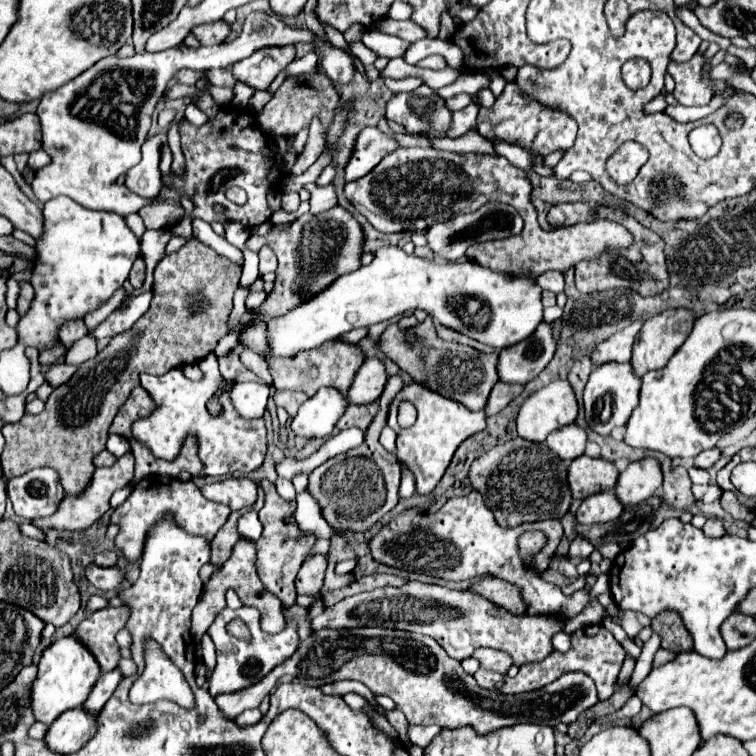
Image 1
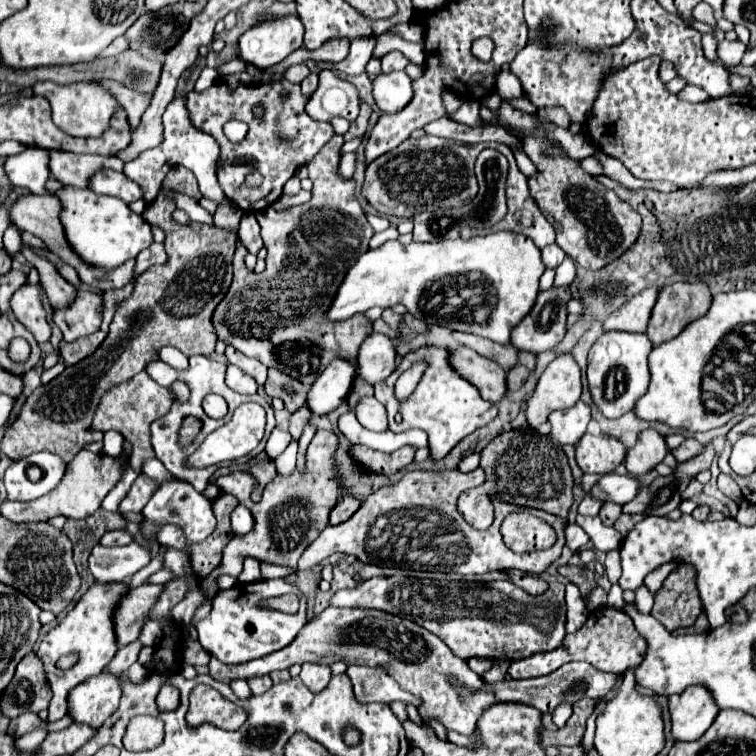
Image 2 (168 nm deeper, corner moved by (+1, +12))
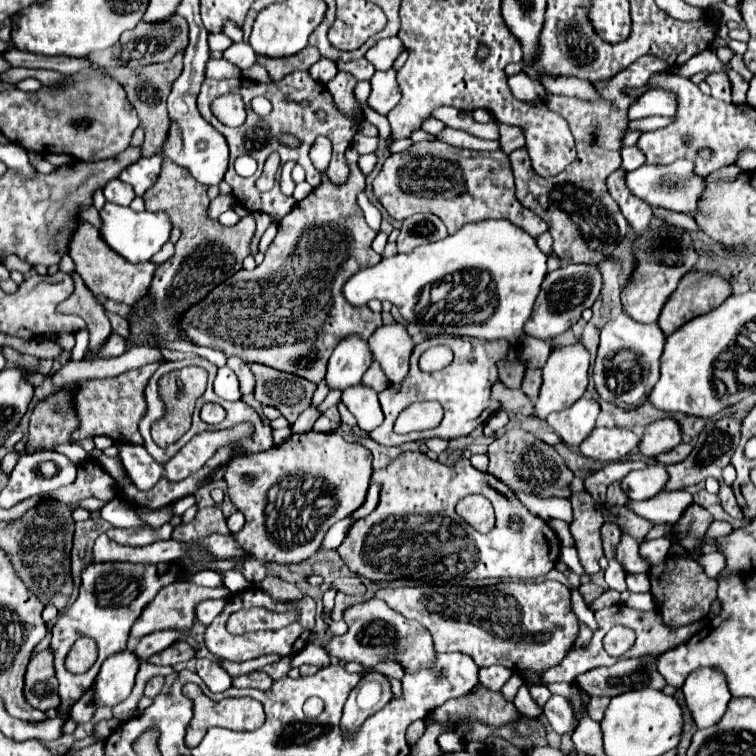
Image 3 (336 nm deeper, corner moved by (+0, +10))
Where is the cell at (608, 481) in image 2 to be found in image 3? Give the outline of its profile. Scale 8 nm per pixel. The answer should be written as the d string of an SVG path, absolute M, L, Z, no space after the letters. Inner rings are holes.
M648 466L644 470L634 470L628 476L624 476L622 486L624 486L628 498L638 502L638 500L648 500L648 498L656 496L662 490L666 480L668 480L668 476L666 476L664 466Z

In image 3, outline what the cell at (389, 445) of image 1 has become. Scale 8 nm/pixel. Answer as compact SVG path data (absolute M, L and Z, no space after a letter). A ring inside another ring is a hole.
M352 386L348 390L342 392L342 402L346 404L346 408L356 416L358 426L362 430L372 432L374 428L378 428L384 420L382 408L378 404L378 396L374 390L368 390L366 386Z

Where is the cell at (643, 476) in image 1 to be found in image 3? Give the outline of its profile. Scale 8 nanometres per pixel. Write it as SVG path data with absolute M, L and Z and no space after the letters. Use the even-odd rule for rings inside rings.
M672 418L658 420L654 424L648 424L644 430L644 436L638 444L638 450L646 458L654 458L658 454L664 454L680 444L680 426Z

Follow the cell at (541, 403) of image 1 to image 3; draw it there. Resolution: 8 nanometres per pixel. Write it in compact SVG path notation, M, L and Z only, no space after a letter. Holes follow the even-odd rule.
M580 342L572 344L572 346L564 346L564 348L550 354L550 358L546 360L546 364L542 368L544 382L542 382L542 388L540 388L540 396L534 404L536 416L540 420L546 420L550 412L570 408L578 398L582 398L582 394L588 386L588 366L590 366L590 354Z

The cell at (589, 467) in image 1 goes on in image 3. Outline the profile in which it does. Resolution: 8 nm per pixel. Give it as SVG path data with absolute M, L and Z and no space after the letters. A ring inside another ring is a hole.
M594 428L592 434L580 444L580 454L602 464L620 462L638 446L638 436L626 428Z

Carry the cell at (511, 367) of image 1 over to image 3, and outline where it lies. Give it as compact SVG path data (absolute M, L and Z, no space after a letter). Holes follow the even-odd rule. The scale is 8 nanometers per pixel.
M570 264L550 272L542 282L542 290L536 298L532 316L524 324L524 334L540 340L554 340L580 318L584 308L590 308L596 302L600 288L602 288L602 278L596 266Z

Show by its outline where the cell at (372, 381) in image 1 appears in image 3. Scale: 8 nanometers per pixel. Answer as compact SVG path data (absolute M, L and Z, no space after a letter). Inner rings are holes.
M402 324L380 326L370 338L368 346L374 360L382 366L382 372L392 384L398 384L408 372L408 358L414 342Z

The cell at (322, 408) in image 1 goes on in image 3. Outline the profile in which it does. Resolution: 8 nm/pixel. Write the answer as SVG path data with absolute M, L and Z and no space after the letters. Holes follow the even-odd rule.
M356 336L344 338L340 346L332 352L328 360L328 372L326 372L326 384L330 390L346 390L362 380L362 374L372 364L372 354L368 350L368 344Z

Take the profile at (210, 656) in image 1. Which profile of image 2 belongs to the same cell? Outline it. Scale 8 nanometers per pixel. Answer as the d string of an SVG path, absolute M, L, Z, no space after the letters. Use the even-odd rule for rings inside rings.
M335 606L325 608L311 622L307 622L299 636L279 652L242 664L223 664L217 658L211 658L209 676L221 682L231 682L233 678L247 680L251 676L287 670L293 664L331 664L337 660L345 664L361 664L363 660L363 664L367 666L385 668L403 690L421 696L423 704L419 706L419 714L423 720L435 716L447 730L453 730L463 736L473 736L473 726L477 724L477 718L483 714L485 708L489 708L495 702L523 702L535 706L543 714L551 714L551 708L561 702L573 704L585 696L605 696L617 682L617 676L613 674L611 678L557 678L557 674L551 672L551 676L547 674L531 680L509 678L505 682L489 686L481 680L479 674L475 674L465 664L465 660L453 656L451 650L435 634L421 628L419 624L393 614L383 614L381 610L373 608L361 610Z

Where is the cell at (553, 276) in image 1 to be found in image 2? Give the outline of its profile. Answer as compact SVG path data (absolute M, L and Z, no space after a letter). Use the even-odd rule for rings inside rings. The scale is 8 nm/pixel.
M549 244L547 248L541 250L541 254L543 254L543 262L547 268L557 268L565 258L565 252L557 244Z

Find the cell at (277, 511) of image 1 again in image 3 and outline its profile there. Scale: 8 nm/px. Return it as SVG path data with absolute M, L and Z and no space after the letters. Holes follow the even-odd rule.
M316 432L294 434L280 446L272 446L272 450L236 458L228 464L224 480L228 484L228 496L234 502L234 506L244 514L246 524L238 534L232 536L246 554L256 556L262 562L300 564L318 550L324 534L334 522L350 516L356 508L362 506L370 484L370 476L372 454L358 442L348 442L334 432L320 436ZM242 474L254 476L254 482L246 484L242 480Z

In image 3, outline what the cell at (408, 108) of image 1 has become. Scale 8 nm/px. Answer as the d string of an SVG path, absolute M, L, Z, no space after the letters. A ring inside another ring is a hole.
M396 70L376 72L370 82L372 82L372 92L368 104L380 114L388 114L402 98L400 86L396 82Z

